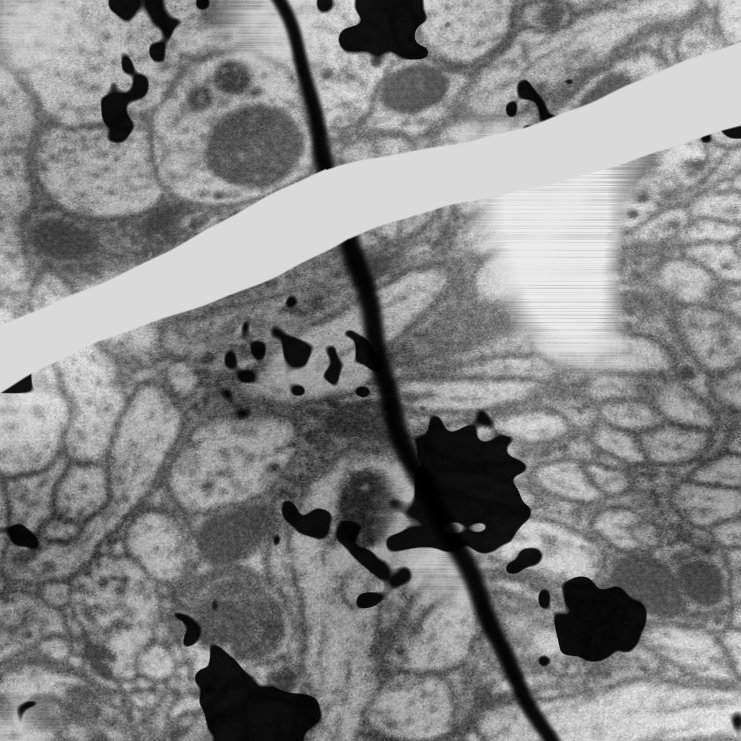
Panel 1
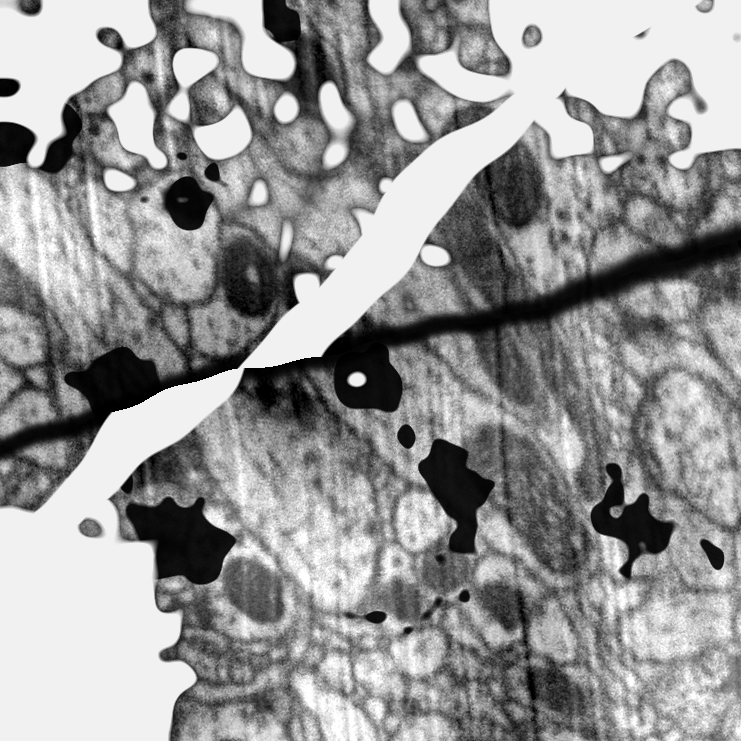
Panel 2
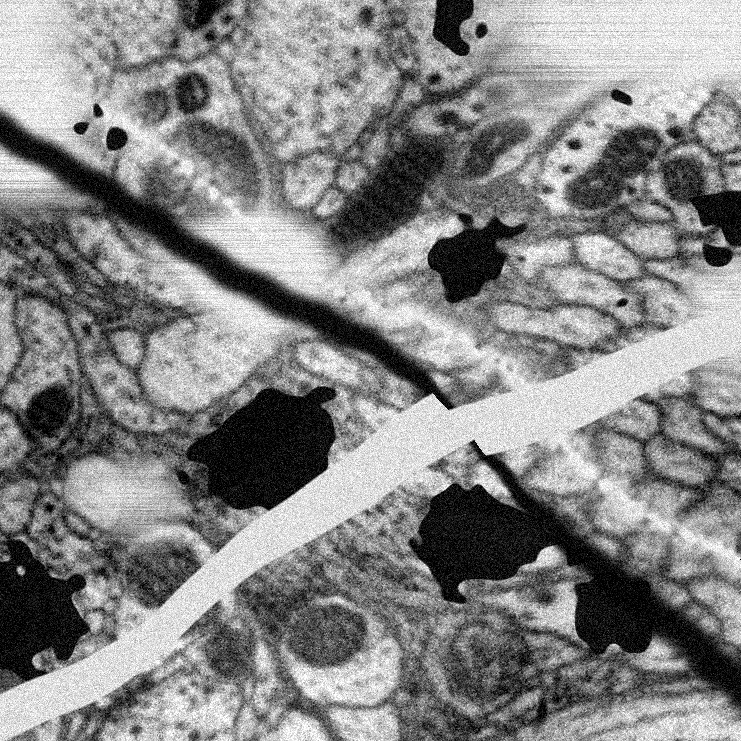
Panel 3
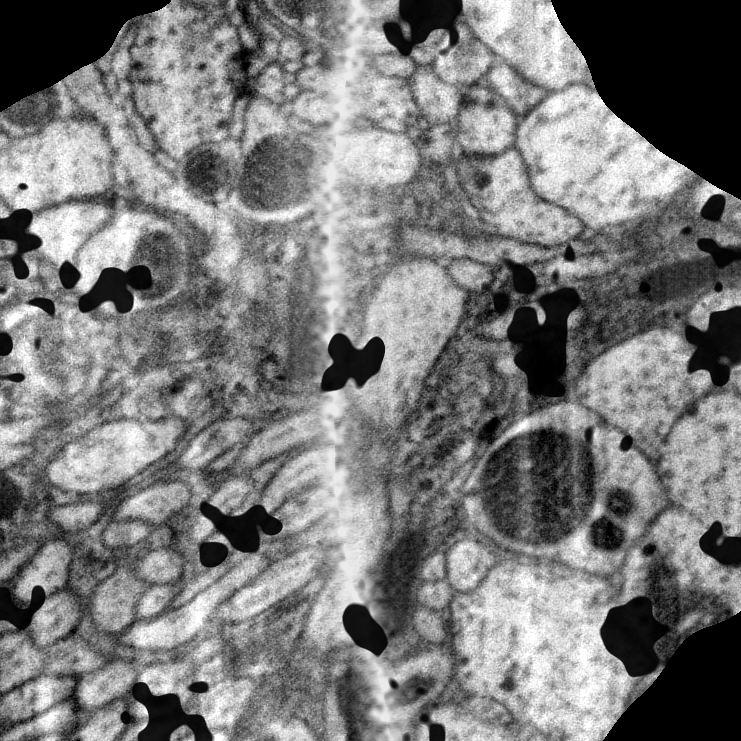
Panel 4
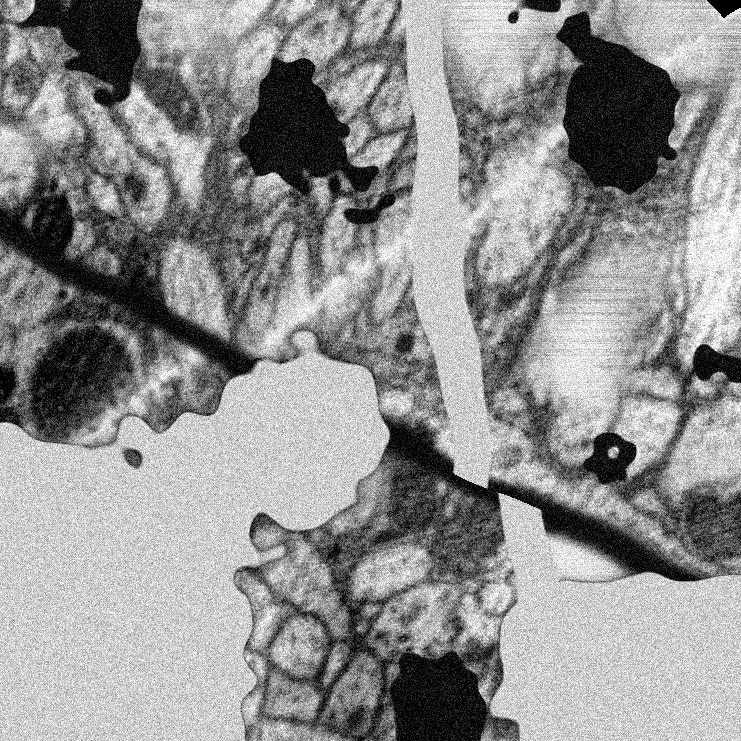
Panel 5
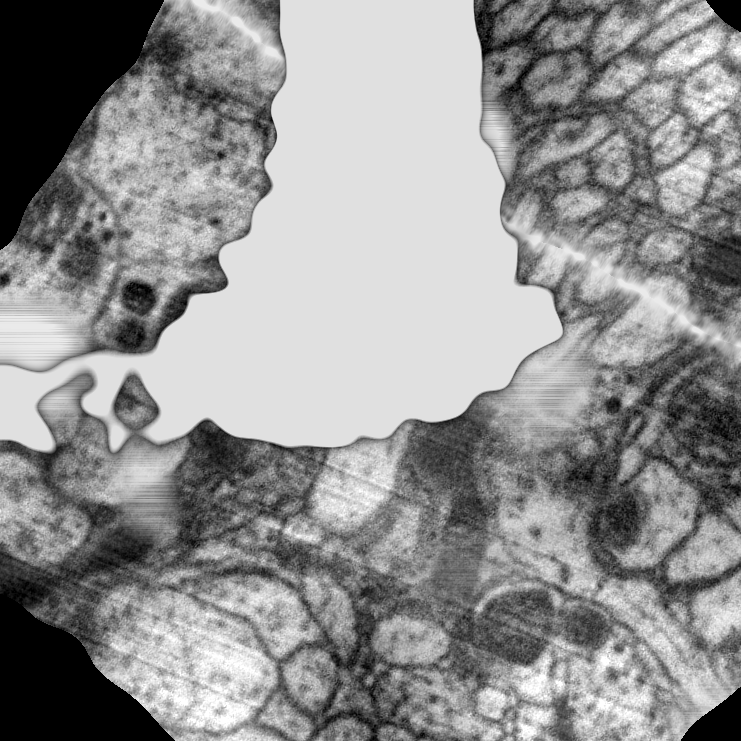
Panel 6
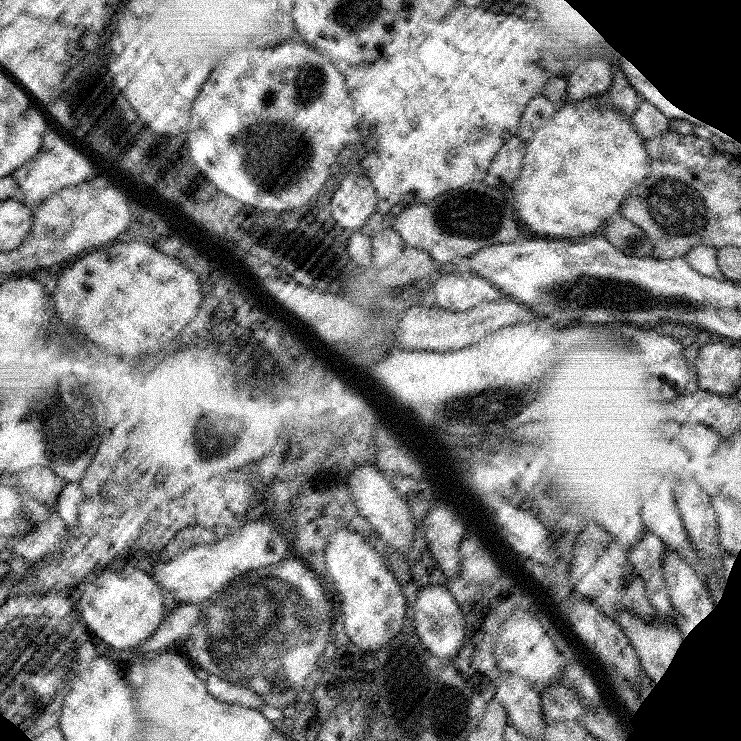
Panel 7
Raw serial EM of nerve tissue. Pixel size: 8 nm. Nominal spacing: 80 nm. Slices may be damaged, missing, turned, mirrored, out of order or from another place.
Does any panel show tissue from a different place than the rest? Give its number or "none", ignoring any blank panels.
2

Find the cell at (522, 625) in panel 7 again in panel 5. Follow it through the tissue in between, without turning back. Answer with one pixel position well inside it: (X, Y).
(504, 87)

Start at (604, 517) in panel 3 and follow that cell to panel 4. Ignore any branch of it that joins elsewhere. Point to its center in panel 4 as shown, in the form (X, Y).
(59, 615)

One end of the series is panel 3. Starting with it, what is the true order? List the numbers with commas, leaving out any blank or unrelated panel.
3, 4, 6, 5, 1, 7

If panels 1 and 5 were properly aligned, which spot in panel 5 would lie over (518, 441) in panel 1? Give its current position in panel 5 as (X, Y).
(353, 234)

